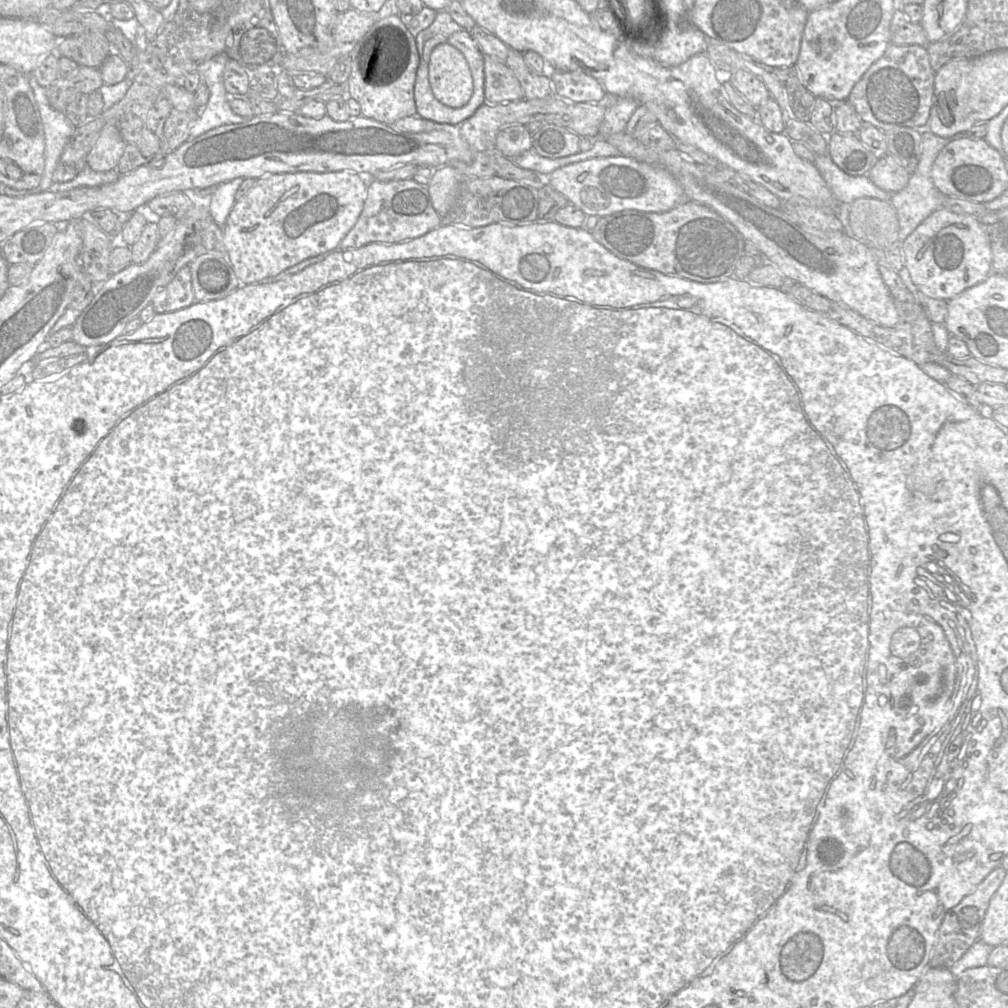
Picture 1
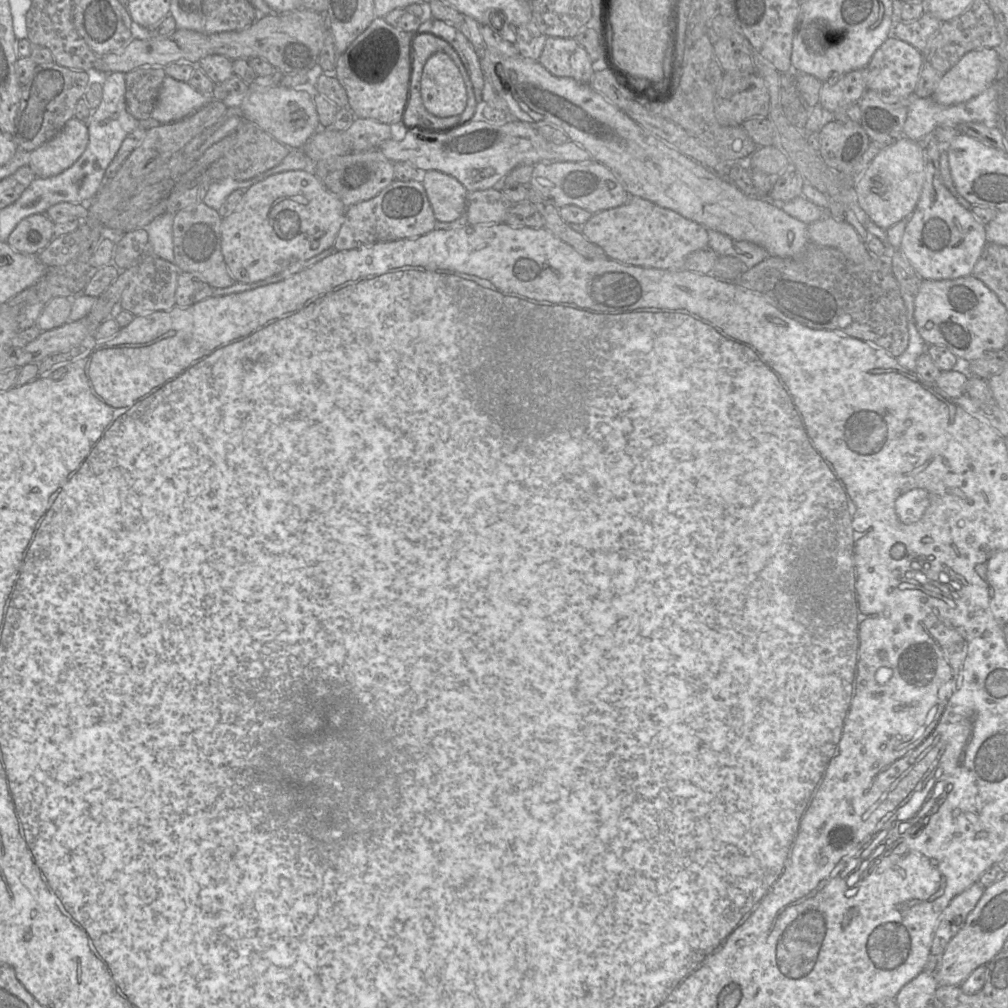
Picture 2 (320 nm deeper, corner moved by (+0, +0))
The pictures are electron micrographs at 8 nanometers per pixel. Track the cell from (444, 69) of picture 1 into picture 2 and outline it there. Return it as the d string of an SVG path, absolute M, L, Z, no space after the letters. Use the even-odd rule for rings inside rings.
M443 52L426 62L421 79L421 97L426 110L437 117L460 115L467 106L467 89L453 60Z

